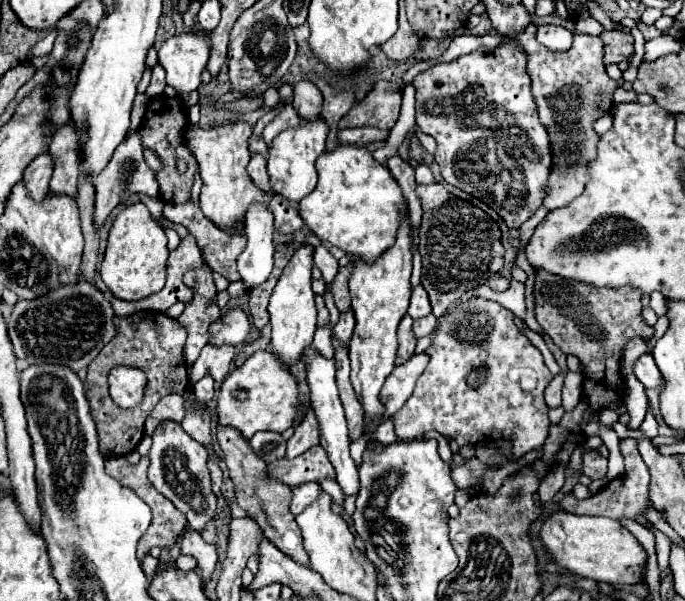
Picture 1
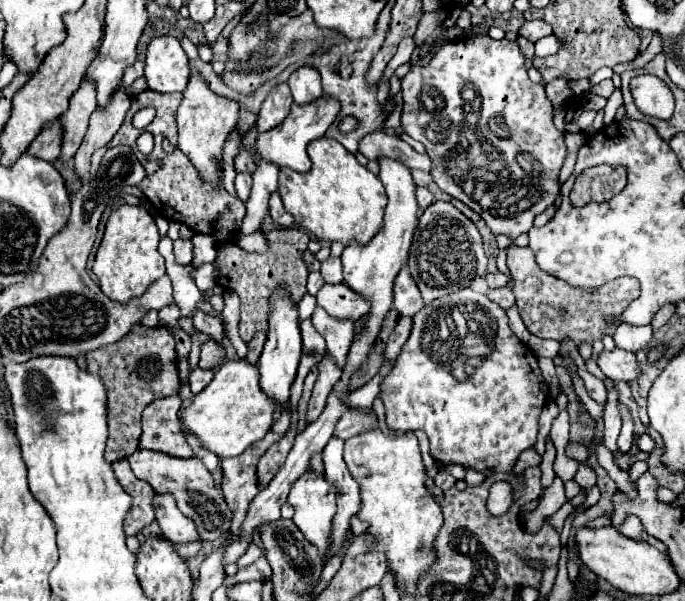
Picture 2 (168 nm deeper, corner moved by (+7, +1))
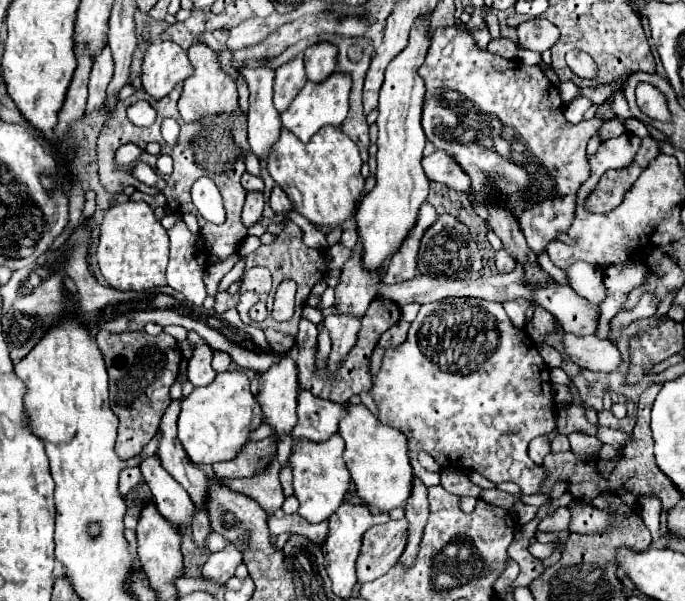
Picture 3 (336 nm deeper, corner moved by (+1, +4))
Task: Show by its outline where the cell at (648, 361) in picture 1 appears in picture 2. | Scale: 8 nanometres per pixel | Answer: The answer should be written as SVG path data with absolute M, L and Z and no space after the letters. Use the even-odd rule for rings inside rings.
M618 348L612 350L612 352L602 352L598 356L598 366L608 378L612 378L616 382L618 380L632 382L632 380L642 376L636 354L626 352L626 350L618 350Z

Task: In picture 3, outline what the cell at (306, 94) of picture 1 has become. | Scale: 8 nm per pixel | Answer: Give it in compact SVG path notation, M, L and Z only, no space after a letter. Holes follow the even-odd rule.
M316 43L304 51L306 75L310 81L324 81L336 71L336 45Z

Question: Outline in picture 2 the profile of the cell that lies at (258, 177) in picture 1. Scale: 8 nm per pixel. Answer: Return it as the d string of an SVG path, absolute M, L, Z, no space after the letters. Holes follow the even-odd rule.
M238 172L234 186L236 186L238 198L242 202L246 202L248 200L248 194L250 194L250 188L252 188L252 174L250 172Z

